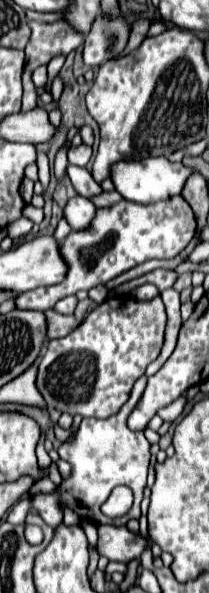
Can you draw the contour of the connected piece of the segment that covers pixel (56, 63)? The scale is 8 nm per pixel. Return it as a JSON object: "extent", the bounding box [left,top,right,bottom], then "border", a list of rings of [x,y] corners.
{"extent":[44,55,65,94],"border":[[[60,55],[60,56],[54,57],[47,65],[48,81],[47,81],[46,85],[44,86],[44,89],[46,92],[51,94],[52,82],[58,75],[64,62],[65,62],[65,56]]]}

